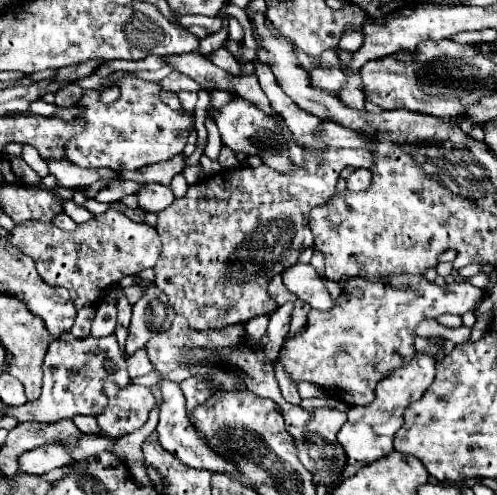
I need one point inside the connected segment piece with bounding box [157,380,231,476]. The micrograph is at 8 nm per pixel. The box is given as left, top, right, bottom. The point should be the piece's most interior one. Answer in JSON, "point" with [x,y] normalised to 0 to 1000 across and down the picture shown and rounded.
{"point":[354,879]}

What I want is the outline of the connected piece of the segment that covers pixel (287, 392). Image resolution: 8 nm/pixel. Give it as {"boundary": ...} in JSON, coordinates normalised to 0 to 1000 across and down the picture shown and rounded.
{"boundary":[[[553,731],[553,760],[557,760],[557,772],[565,780],[565,792],[569,792],[569,804],[586,816],[602,816],[606,804],[602,804],[602,792],[598,792],[598,780],[586,764],[577,764],[577,752],[569,747],[569,739],[561,739],[561,731]]]}

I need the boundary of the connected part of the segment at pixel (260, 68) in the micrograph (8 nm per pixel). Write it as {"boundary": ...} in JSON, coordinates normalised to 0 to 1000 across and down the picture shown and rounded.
{"boundary":[[[517,113],[505,121],[505,129],[513,133],[513,149],[521,158],[529,186],[537,190],[537,198],[545,206],[545,218],[573,242],[573,251],[594,271],[594,279],[610,295],[630,291],[638,299],[650,299],[650,291],[642,291],[642,283],[634,283],[634,275],[630,275],[630,263],[638,263],[646,255],[646,246],[638,238],[626,238],[626,230],[610,230],[610,222],[602,222],[602,214],[594,214],[594,206],[586,206],[586,198],[577,198],[577,190],[569,190],[565,174],[557,170],[557,162],[537,129],[529,129]]]}

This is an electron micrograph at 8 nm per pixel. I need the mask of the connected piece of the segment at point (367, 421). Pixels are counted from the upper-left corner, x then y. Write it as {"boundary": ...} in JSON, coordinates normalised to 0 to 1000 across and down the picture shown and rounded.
{"boundary":[[[839,711],[827,731],[819,731],[815,739],[787,747],[755,784],[755,808],[738,820],[706,820],[698,832],[698,853],[682,873],[682,893],[694,905],[698,917],[698,941],[690,954],[690,966],[710,962],[718,949],[726,949],[730,941],[779,921],[783,913],[791,913],[791,885],[795,873],[811,861],[811,832],[815,824],[843,808],[859,784],[867,780],[875,764],[875,715],[859,715],[859,711]]]}

